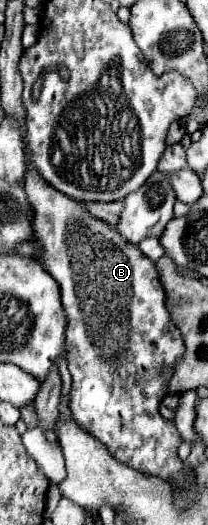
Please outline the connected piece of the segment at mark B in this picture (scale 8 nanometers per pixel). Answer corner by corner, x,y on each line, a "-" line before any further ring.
26,159
26,165
28,171
24,177
24,187
36,211
36,241
44,247
40,261
60,285
62,305
68,319
66,357
68,371
72,375
72,419
84,431
100,439
108,447
110,455
120,463
126,463
146,475
168,479
182,467
176,453
182,437
178,435
174,423
166,421
158,413
158,405
166,397
166,387
174,373
176,361
182,357
184,343
166,311
166,295
158,281
158,271
154,263
144,257
136,245
126,243
114,227
92,217
84,205
50,187
38,175
30,159

